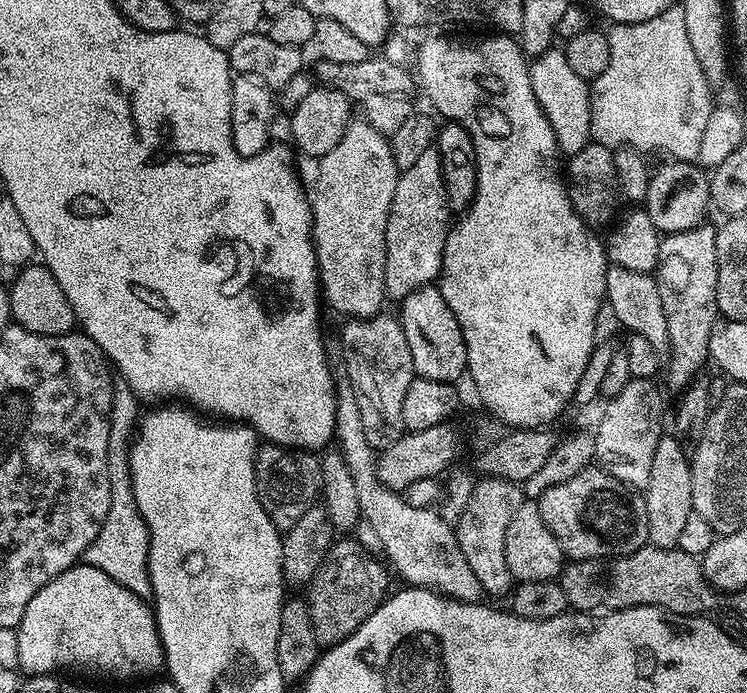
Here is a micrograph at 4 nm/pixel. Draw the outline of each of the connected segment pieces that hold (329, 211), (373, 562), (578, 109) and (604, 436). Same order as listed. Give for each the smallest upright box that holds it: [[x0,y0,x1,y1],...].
[[310,118,401,318],[306,538,390,649],[529,46,592,158],[594,378,666,490]]

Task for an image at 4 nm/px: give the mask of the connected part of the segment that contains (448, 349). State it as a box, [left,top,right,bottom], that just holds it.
[398,286,468,384]

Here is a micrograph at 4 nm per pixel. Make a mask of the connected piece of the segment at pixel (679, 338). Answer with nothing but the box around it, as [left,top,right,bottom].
[654,222,718,390]

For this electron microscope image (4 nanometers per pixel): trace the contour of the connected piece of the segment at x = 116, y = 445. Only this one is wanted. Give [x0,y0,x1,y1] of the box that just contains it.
[82,378,152,598]

